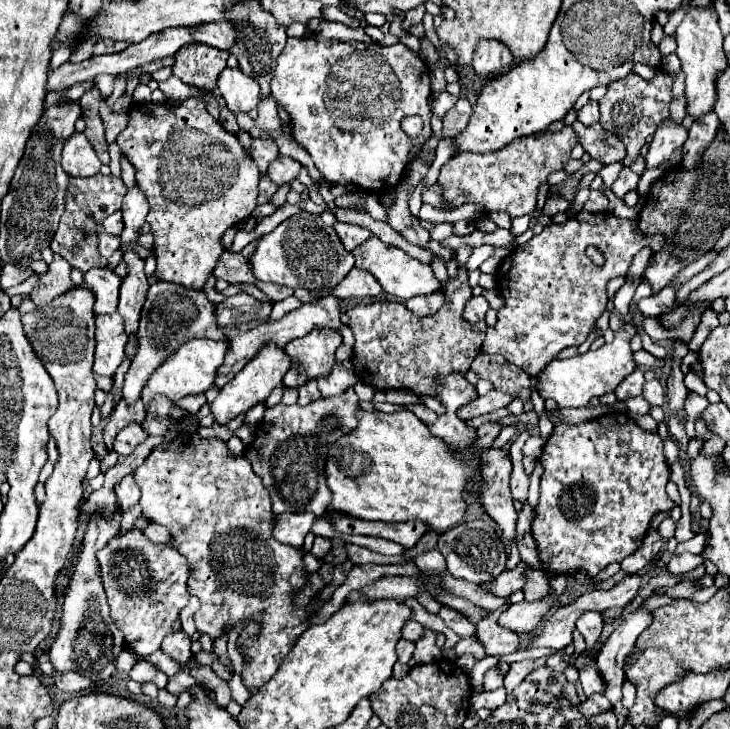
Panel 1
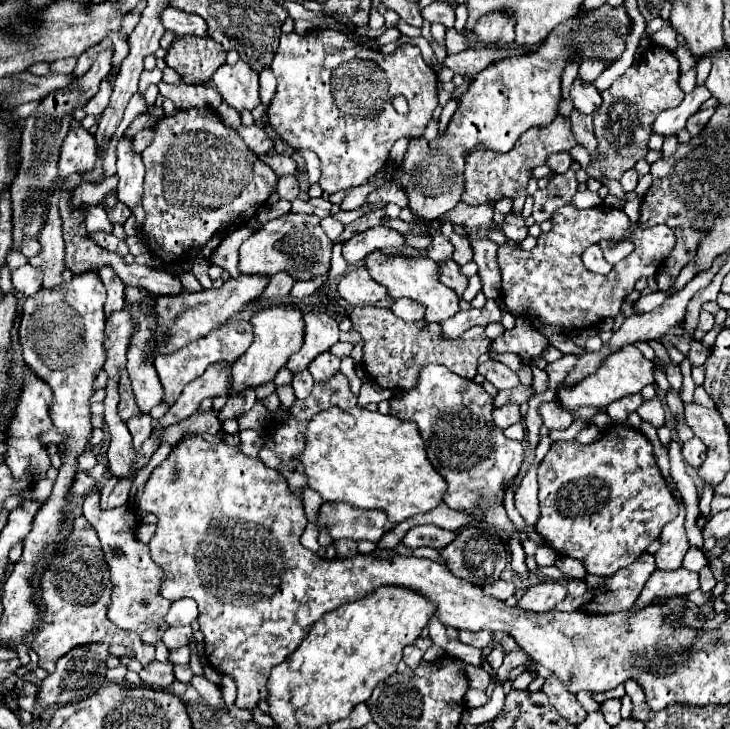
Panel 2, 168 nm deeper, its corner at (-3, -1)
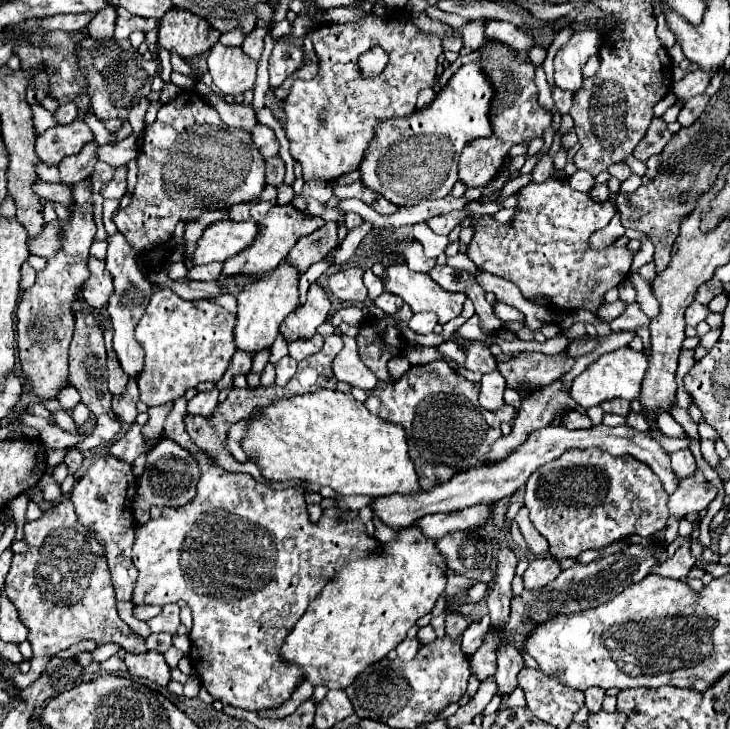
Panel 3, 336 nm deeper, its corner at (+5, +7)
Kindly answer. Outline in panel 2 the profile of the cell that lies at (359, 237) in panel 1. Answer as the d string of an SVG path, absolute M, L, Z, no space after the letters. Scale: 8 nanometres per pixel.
M370 227L362 233L356 233L356 237L352 237L352 241L348 241L348 245L342 247L342 255L348 261L348 265L356 265L358 261L362 261L368 253L372 251L402 251L406 257L418 255L422 253L420 249L410 249L404 243L404 237L394 231L394 229L386 229L386 227Z

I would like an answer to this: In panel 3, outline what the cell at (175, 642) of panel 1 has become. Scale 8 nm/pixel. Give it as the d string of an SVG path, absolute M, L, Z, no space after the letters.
M176 603L164 605L164 609L162 609L160 615L148 619L148 625L150 625L152 633L162 633L162 631L166 631L166 633L174 635L176 629L178 629L178 625L180 625L178 613L180 613L180 607L178 607Z

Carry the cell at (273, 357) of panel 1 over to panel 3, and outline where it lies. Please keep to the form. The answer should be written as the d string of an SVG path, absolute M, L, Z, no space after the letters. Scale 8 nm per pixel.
M280 263L274 271L260 275L256 283L246 285L244 291L238 295L238 315L234 329L236 349L252 355L270 349L274 339L278 337L280 323L296 309L298 309L298 271L290 265Z

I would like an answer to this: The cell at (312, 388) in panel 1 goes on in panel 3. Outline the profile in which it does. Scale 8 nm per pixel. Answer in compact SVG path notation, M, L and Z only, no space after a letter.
M282 357L278 363L276 363L276 385L286 385L294 373L296 373L296 361L292 361L292 357Z

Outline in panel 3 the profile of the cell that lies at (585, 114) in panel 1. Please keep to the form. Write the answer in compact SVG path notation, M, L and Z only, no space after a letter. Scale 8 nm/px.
M598 31L574 33L572 39L556 53L554 81L560 89L572 93L580 91L580 83L584 81L582 67L600 51L600 37L602 35Z

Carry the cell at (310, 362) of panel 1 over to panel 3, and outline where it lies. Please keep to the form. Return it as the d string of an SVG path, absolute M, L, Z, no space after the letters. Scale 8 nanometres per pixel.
M312 283L308 289L308 299L302 307L298 307L292 315L284 319L284 325L280 325L280 333L286 339L286 343L312 337L316 335L316 329L328 319L330 311L330 299L326 291Z

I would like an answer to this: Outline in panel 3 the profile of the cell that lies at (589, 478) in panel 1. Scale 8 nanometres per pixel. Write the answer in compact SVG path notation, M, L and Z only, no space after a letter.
M570 449L556 461L536 469L526 481L524 505L530 511L530 521L536 531L548 539L552 557L576 557L588 549L604 549L630 535L652 537L662 531L668 521L668 493L648 465L636 457L612 457L604 449Z

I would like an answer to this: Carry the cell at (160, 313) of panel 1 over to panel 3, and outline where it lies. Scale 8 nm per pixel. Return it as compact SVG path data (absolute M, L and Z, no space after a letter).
M292 203L288 205L276 205L268 211L266 219L260 221L260 233L256 237L256 241L244 249L242 253L238 253L236 257L228 259L222 267L220 273L220 281L234 277L234 275L250 275L250 273L270 273L272 269L276 269L276 265L286 257L286 253L290 251L290 247L304 235L310 235L312 231L320 229L320 225L324 225L322 217L304 217L298 209L292 207Z

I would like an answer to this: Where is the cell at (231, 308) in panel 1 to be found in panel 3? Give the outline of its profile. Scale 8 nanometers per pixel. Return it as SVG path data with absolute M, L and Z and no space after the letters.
M328 221L318 231L310 233L308 237L300 237L296 245L286 255L284 263L298 269L298 275L302 275L310 265L324 259L324 255L338 245L338 223Z

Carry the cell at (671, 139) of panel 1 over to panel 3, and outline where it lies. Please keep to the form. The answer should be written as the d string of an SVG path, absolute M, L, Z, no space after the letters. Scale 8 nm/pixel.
M702 69L684 75L680 81L674 81L674 83L672 83L672 93L674 93L674 97L686 103L688 99L692 99L692 97L704 93L704 89L706 89L706 85L710 83L712 75L714 75L714 73L706 73L706 71L702 71Z

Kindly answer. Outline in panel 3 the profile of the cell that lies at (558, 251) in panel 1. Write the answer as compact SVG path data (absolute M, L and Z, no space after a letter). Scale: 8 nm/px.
M566 179L530 183L520 189L520 203L512 225L496 223L488 215L474 217L476 233L470 241L468 257L478 269L516 283L524 297L544 297L558 309L586 307L586 291L598 291L598 305L592 309L596 313L604 305L602 285L608 283L608 289L618 287L634 259L628 247L608 247L594 253L596 261L588 261L588 237L604 229L614 211L616 207L610 201L596 203L588 193L572 189Z

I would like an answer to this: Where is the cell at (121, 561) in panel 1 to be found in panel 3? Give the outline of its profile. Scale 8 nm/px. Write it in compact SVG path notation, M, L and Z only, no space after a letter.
M100 457L84 477L74 485L70 493L70 501L74 503L78 521L82 525L90 525L92 533L104 547L108 569L112 575L116 601L132 603L132 589L136 587L136 567L132 563L132 543L134 543L134 517L132 517L132 501L136 491L136 477L132 473L132 465L116 459L116 457Z

